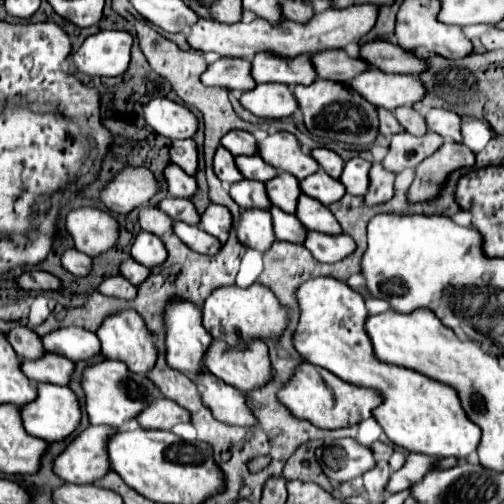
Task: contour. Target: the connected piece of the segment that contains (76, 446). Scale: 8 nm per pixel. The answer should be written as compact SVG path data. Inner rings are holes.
M89 425L85 431L81 431L53 461L53 473L61 477L67 483L95 483L103 477L103 473L109 471L109 457L107 457L107 437L111 437L115 431L109 427L93 427Z

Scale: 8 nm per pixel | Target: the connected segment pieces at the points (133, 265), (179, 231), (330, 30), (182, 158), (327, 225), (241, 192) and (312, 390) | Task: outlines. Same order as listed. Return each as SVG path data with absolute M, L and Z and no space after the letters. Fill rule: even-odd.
M127 257L123 263L121 263L121 275L129 281L129 283L133 283L133 285L139 285L139 281L143 283L145 279L147 279L147 275L149 275L149 269L147 267L143 267L143 265L139 265L133 257Z
M173 223L173 233L193 251L197 253L205 253L205 255L213 255L219 251L221 243L217 237L211 237L209 233L205 233L201 227L195 225L187 225L187 223Z
M353 5L347 9L333 9L329 7L323 13L315 13L307 23L295 23L295 21L281 21L281 23L269 23L265 19L255 19L253 23L233 23L223 25L219 21L211 19L199 19L195 25L191 25L187 37L187 43L195 51L213 51L217 55L227 57L249 57L253 59L255 53L265 51L279 57L295 57L301 53L315 53L323 49L341 49L347 43L357 43L363 35L367 35L379 15L379 5Z
M177 139L171 143L169 149L171 161L175 165L179 165L187 175L195 175L197 169L197 145L193 143L193 139Z
M301 193L299 201L297 201L297 211L295 217L311 231L321 231L321 233L341 233L339 223L335 221L333 213L321 205L319 201L315 201L313 197L307 197L305 193Z
M247 179L237 181L235 185L229 187L229 195L243 209L251 209L251 207L269 209L271 207L271 203L267 201L263 183L259 183L259 181L247 181Z
M299 363L293 375L289 377L289 381L283 383L283 387L277 391L277 397L291 411L293 417L311 421L321 429L339 429L339 427L355 425L371 417L373 409L383 403L383 397L377 389L359 387L359 385L355 387L311 363Z

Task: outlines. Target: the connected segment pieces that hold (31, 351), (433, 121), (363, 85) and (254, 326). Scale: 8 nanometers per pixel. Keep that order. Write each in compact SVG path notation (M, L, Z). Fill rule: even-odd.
M17 325L5 337L7 337L7 341L11 343L11 347L15 349L15 353L19 357L39 357L39 353L41 355L45 353L45 349L39 341L39 335L33 333L29 327Z
M429 109L423 117L429 131L439 133L445 139L453 139L461 143L461 129L459 129L461 119L457 113L447 111L447 109Z
M371 67L351 79L351 87L371 105L393 111L399 105L413 105L423 99L425 91L413 75L387 75Z
M259 283L249 287L227 285L213 289L203 303L203 327L227 345L237 345L237 331L245 339L261 339L261 337L279 337L287 325L287 311L279 305L275 295Z

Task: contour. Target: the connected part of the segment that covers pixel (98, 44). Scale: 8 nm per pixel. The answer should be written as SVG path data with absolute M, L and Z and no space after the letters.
M99 31L73 53L73 63L89 77L117 77L129 65L131 45L133 37L127 31Z

